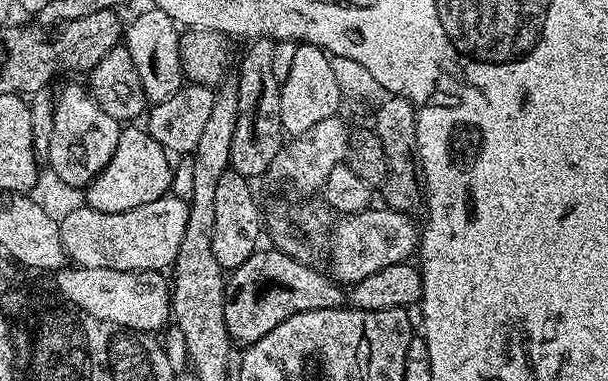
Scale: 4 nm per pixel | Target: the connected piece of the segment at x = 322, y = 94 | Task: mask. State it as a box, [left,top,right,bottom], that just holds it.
[280,44,341,135]

